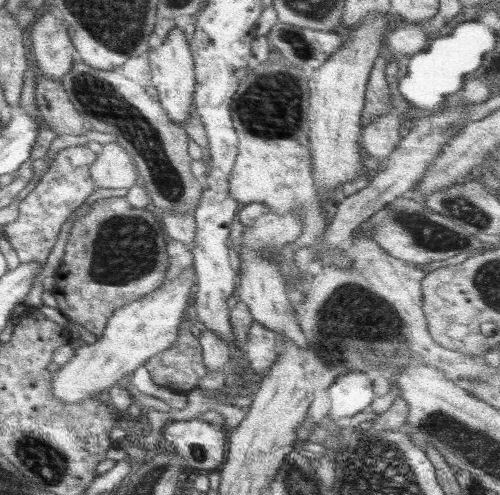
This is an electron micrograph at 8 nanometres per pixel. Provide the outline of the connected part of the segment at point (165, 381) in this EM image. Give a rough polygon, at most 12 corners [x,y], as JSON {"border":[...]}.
{"border":[[195,291],[178,336],[144,364],[154,384],[186,394],[209,370],[197,325]]}

